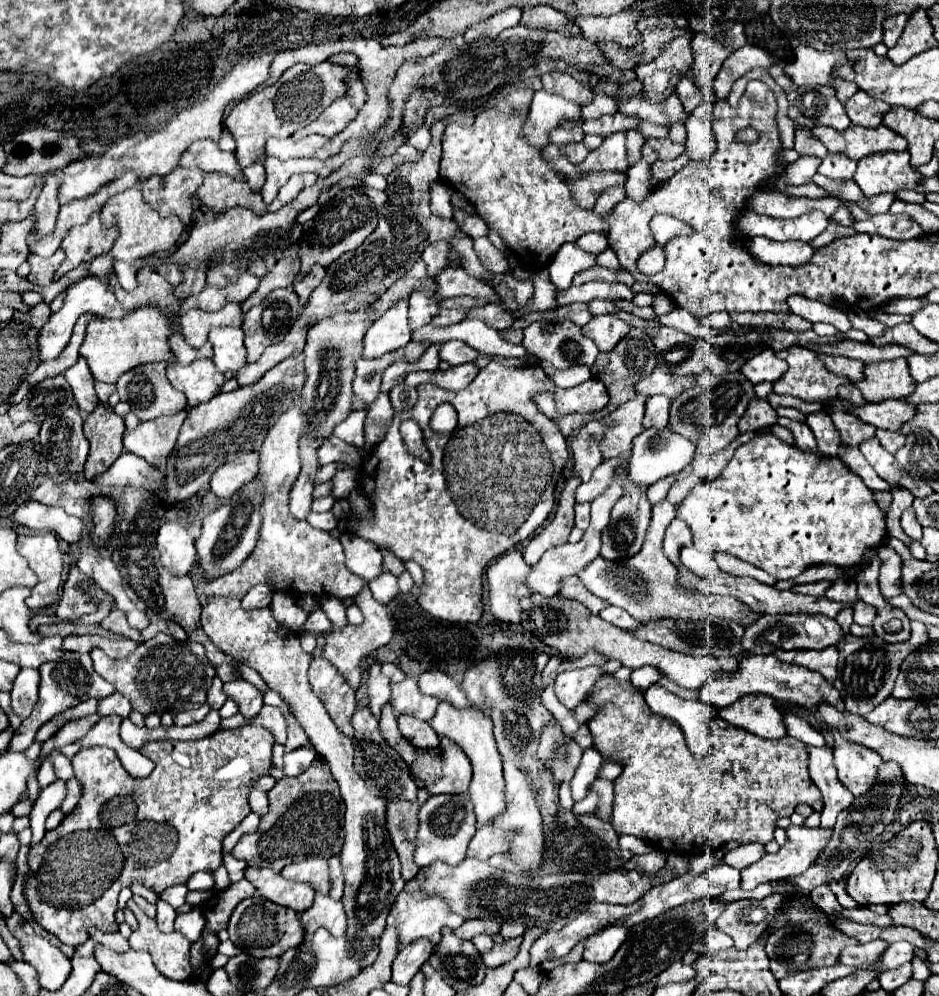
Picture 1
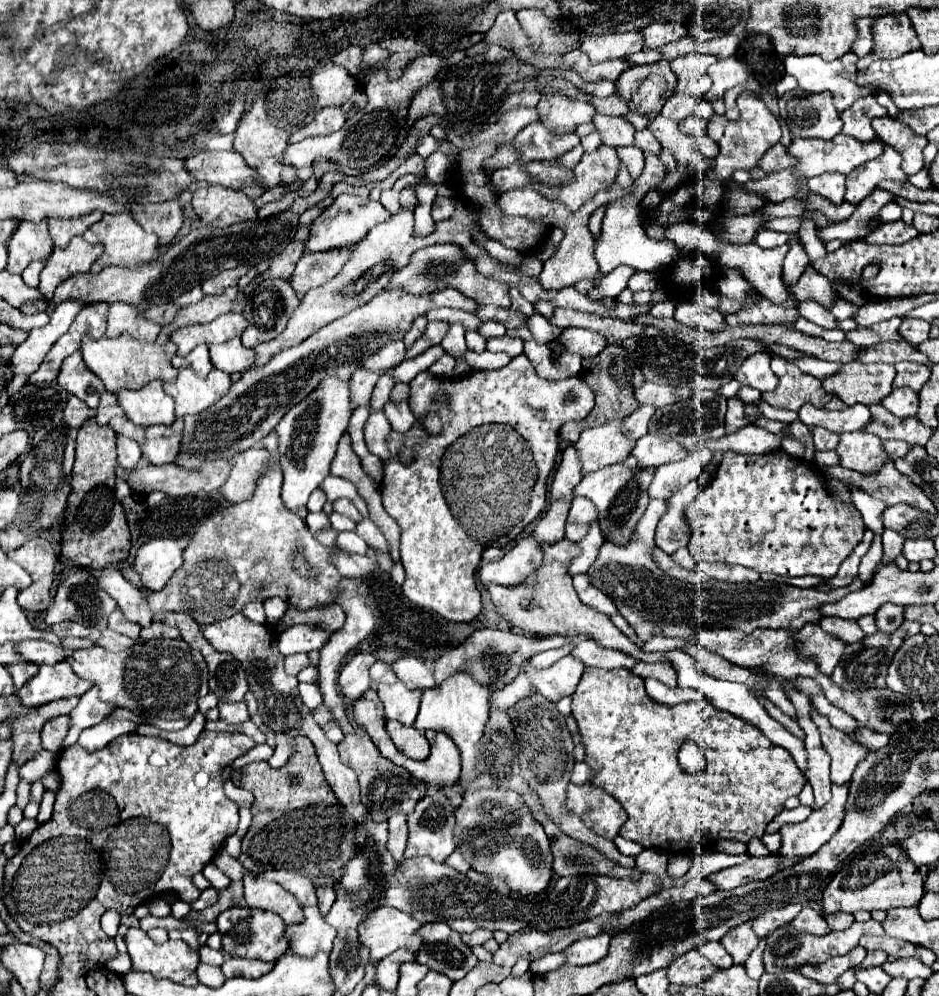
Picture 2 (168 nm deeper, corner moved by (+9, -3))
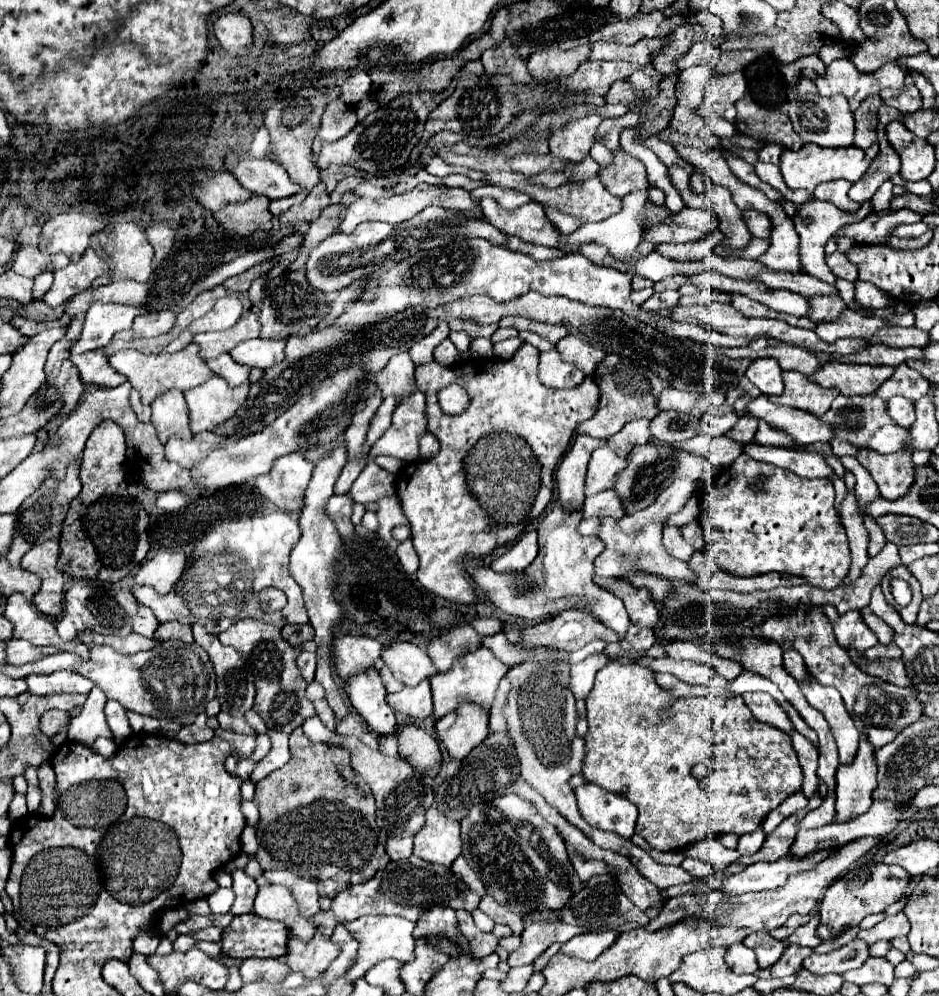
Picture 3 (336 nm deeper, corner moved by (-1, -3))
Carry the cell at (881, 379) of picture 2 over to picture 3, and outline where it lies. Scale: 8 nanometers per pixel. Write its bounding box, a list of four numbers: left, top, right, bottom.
[809,363,893,395]

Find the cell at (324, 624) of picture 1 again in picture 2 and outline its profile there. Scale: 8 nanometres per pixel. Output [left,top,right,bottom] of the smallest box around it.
[279,625,329,655]

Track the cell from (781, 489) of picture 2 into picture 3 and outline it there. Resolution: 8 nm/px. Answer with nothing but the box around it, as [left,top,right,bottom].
[699,453,851,589]

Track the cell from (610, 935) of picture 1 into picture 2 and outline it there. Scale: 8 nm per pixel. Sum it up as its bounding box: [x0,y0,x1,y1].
[565,933,609,965]

